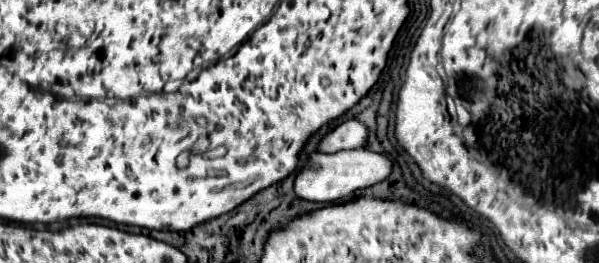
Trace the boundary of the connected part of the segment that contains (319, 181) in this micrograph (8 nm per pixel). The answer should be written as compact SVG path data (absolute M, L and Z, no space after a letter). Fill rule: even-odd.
M344 150L334 154L314 152L308 164L300 170L294 180L294 190L300 198L310 202L336 202L340 198L350 198L358 190L370 188L392 174L392 162L384 154L376 154L372 150Z

